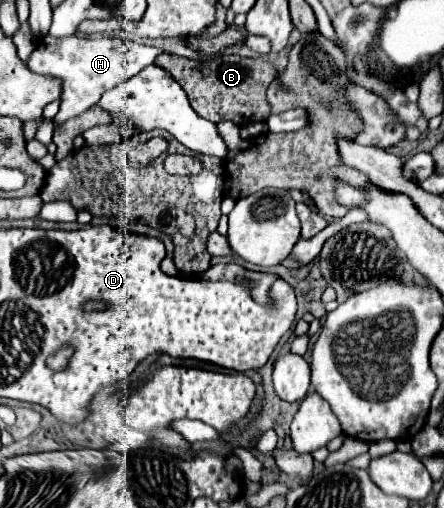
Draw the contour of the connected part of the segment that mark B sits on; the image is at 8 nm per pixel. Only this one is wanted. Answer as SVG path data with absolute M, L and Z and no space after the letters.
M160 53L154 65L168 69L168 73L172 73L172 79L176 79L180 87L186 91L192 109L200 117L212 123L232 121L238 127L244 127L256 121L266 121L270 115L266 89L278 75L278 69L272 61L264 57L252 59L252 57L238 57L238 55L222 55L210 61L194 61L186 57Z

